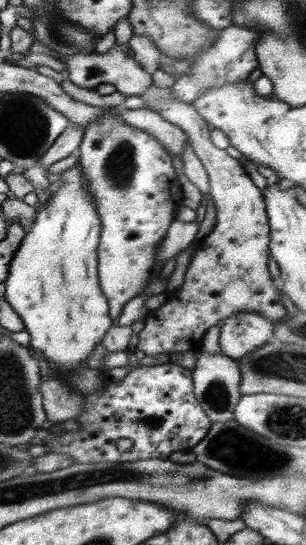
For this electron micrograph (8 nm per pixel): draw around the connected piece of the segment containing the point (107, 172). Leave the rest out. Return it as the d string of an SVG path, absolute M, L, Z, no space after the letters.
M116 106L102 109L102 116L84 129L76 152L87 179L87 192L96 203L102 224L97 272L102 293L108 300L109 316L116 323L124 305L141 295L151 281L156 250L175 220L182 195L165 147L138 127L124 124L114 114Z

